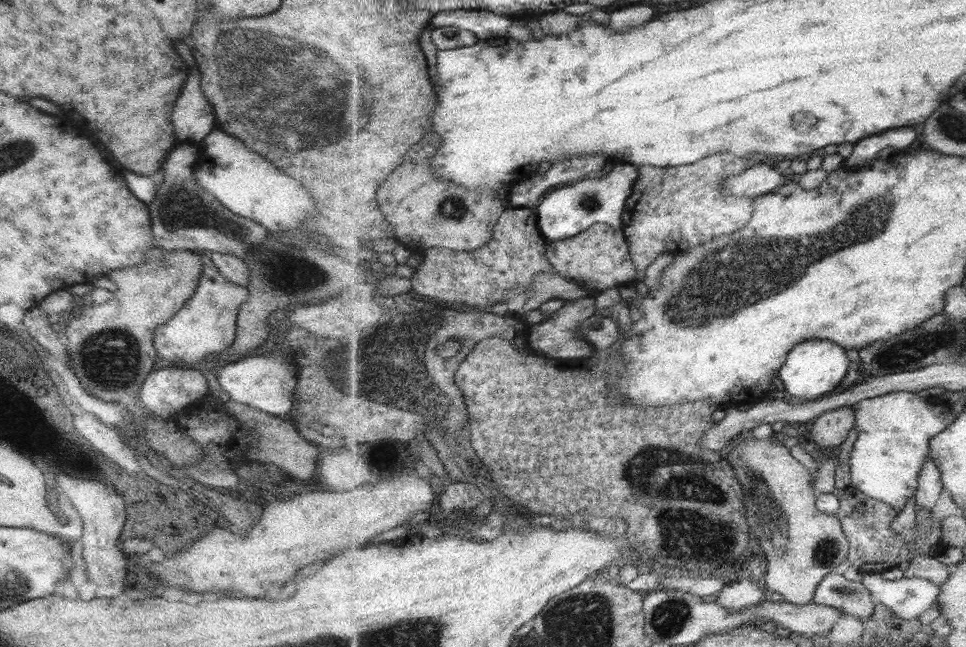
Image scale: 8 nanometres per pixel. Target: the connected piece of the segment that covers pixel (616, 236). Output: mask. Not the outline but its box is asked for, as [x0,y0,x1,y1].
[547,224,638,292]

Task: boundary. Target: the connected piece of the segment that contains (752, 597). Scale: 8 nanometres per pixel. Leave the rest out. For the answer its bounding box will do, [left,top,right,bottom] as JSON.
[717,575,767,611]

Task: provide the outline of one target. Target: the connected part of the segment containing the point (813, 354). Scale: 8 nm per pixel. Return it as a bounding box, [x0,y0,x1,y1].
[778,340,851,400]

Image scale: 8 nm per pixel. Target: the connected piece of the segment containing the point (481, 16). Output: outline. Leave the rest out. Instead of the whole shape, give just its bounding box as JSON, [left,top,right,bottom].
[429,10,513,41]

